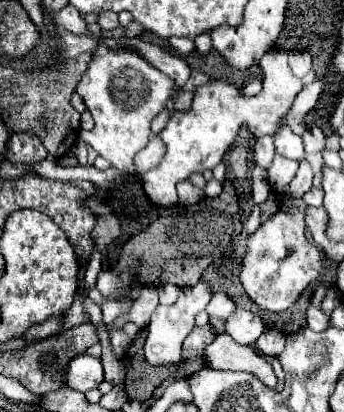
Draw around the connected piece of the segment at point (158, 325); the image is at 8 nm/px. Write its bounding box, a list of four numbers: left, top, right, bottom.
[144,281,212,365]

